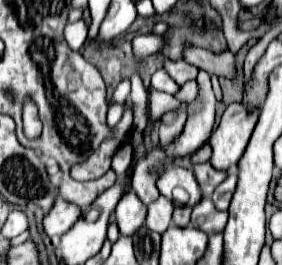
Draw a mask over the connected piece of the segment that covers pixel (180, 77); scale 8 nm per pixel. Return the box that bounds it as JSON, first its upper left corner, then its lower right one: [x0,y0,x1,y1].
[164,59,196,85]

